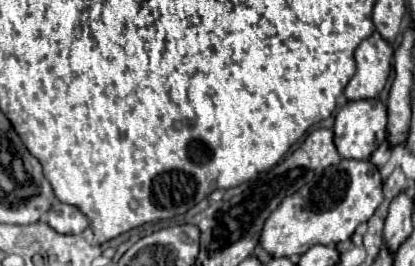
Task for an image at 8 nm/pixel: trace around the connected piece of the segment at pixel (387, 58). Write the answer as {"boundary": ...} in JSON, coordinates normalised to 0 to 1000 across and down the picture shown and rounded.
{"boundary":[[[899,120],[889,143],[880,143],[855,188],[860,271],[831,331],[836,376],[908,368],[937,293],[942,226],[947,173],[913,120]]]}

